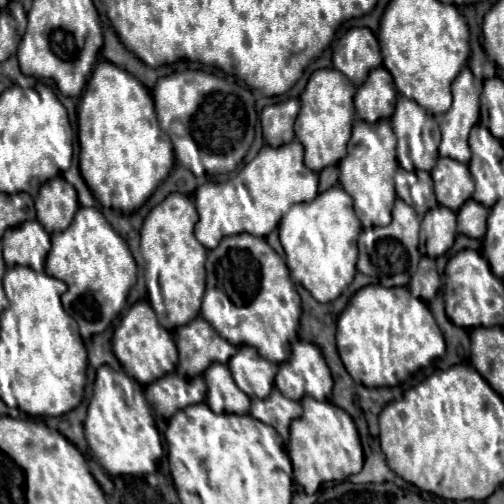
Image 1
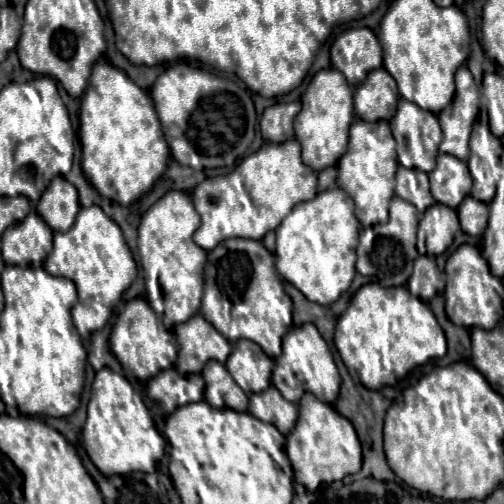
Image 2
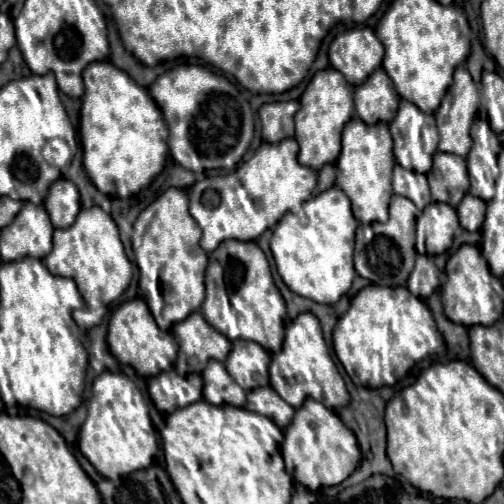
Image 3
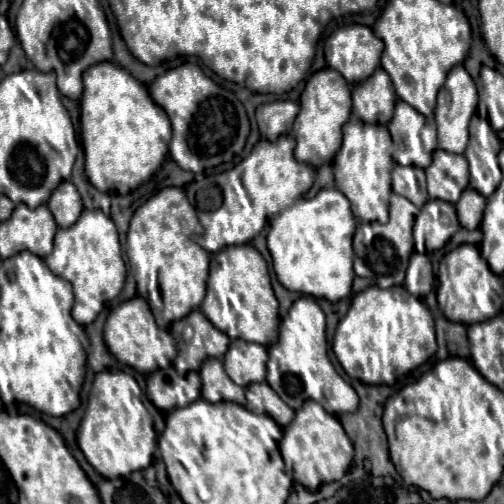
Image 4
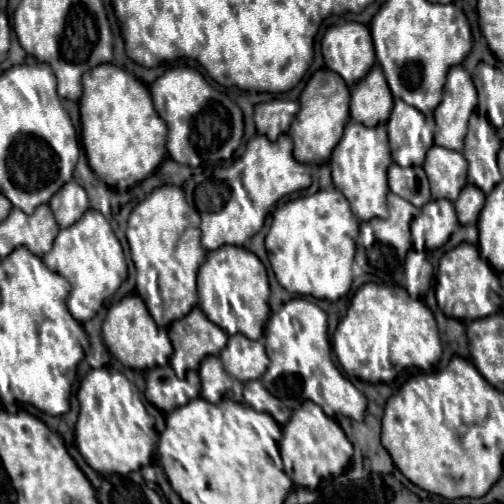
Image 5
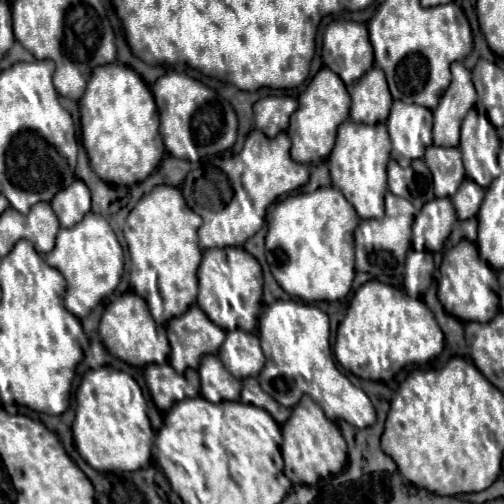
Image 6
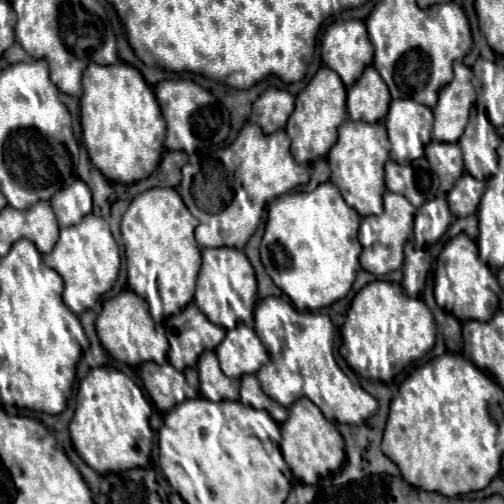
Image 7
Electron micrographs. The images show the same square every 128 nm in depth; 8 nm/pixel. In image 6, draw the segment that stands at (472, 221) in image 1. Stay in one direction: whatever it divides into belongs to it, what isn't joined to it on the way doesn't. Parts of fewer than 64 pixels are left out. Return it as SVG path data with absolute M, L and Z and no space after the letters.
M466 178L464 184L460 184L460 192L456 192L456 196L452 196L450 200L452 200L460 220L474 218L484 200L484 188L480 188L474 180Z

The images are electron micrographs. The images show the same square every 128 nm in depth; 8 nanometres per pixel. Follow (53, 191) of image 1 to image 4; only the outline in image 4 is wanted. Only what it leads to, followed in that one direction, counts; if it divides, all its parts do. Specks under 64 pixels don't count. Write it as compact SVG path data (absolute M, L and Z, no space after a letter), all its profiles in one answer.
M64 180L58 184L58 188L52 192L48 200L48 208L60 228L72 226L78 220L80 212L84 210L80 194L70 180Z

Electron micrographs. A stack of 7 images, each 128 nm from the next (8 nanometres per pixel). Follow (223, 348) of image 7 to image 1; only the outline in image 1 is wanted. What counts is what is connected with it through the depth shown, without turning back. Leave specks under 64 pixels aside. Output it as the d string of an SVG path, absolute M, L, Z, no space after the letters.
M240 346L238 354L228 362L228 368L236 386L256 398L266 398L270 394L278 370L278 366L262 358L252 346Z

